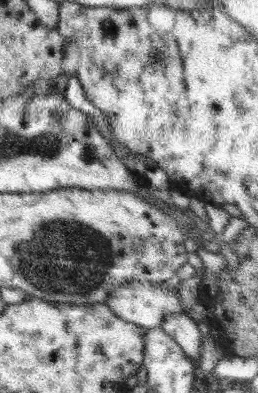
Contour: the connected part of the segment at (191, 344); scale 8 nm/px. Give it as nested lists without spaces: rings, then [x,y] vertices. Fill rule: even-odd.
[[[186,313],[166,316],[166,320],[162,320],[160,327],[174,339],[174,342],[178,343],[180,348],[183,348],[185,355],[193,364],[200,362],[201,332],[197,323],[190,319]]]

